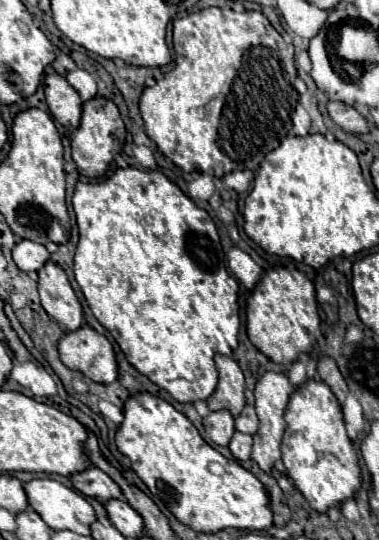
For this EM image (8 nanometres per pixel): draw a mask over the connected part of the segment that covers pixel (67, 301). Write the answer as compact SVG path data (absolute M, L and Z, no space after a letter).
M47 262L37 274L41 306L45 312L55 318L67 332L79 330L83 324L83 308L65 272L57 264Z

